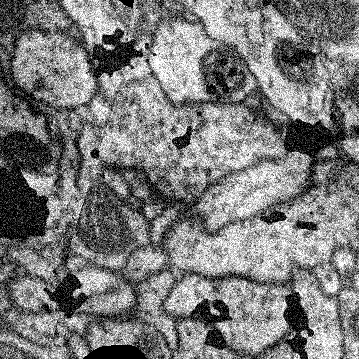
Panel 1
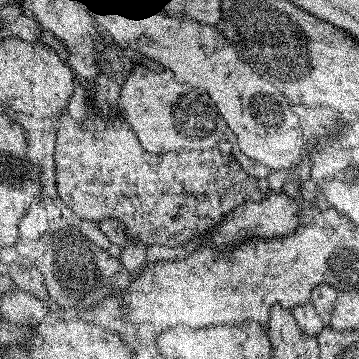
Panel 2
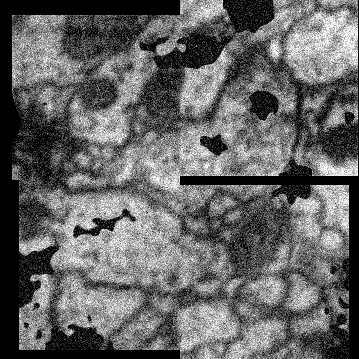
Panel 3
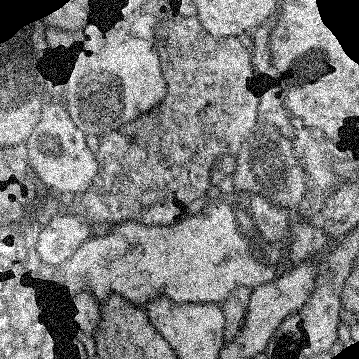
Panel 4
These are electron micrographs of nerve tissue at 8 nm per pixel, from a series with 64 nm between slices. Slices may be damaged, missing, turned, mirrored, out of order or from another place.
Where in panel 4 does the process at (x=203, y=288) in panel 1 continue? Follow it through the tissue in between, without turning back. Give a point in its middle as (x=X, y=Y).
(x=194, y=332)

